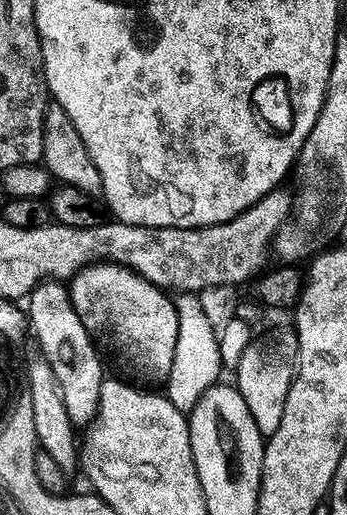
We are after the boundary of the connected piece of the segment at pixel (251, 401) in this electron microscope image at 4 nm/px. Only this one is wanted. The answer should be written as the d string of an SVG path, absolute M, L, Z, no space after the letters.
M292 328L273 329L266 337L258 336L246 347L235 368L235 387L243 395L247 411L251 411L251 419L255 419L255 427L259 427L261 436L266 439L272 435L275 427L279 427L279 419L283 419L283 403L287 399L287 391L293 385L298 357L296 332Z

